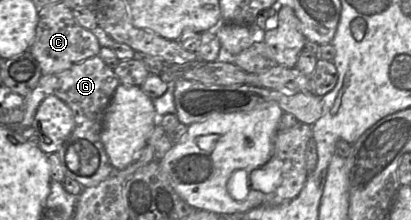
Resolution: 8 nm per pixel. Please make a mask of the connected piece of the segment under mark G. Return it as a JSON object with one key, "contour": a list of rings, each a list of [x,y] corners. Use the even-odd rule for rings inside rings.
{"contour":[[[99,55],[88,58],[71,68],[56,74],[42,75],[33,91],[25,98],[25,114],[18,126],[20,130],[31,129],[36,111],[48,96],[56,96],[72,110],[75,126],[57,154],[68,176],[78,181],[84,188],[96,186],[110,177],[115,169],[101,140],[103,119],[106,109],[121,84],[118,77]]]}

